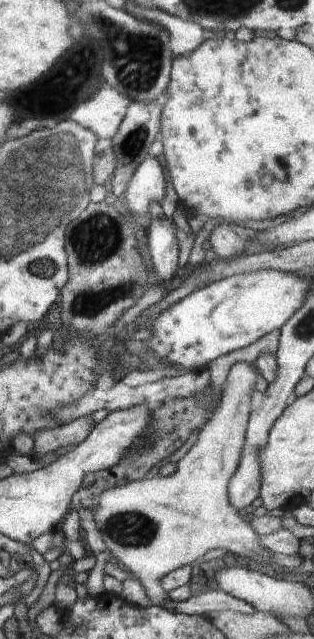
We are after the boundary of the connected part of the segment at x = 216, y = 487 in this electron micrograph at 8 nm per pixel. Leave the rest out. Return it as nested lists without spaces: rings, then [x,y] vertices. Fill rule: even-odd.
[[[244,361],[236,362],[230,368],[229,373],[227,373],[227,380],[225,381],[223,390],[221,391],[221,396],[219,397],[219,402],[213,411],[213,416],[210,416],[209,420],[201,427],[196,443],[194,443],[192,448],[184,455],[184,457],[182,457],[182,459],[179,460],[176,471],[172,475],[166,477],[156,475],[152,477],[152,479],[133,481],[126,485],[106,490],[100,496],[96,513],[94,513],[94,520],[101,533],[102,541],[104,541],[106,547],[110,549],[112,555],[114,555],[113,557],[116,557],[116,559],[118,559],[124,567],[128,567],[127,571],[134,575],[134,580],[139,581],[143,586],[143,589],[147,590],[146,595],[148,595],[148,599],[150,599],[152,606],[160,606],[162,608],[165,601],[169,599],[169,593],[163,590],[162,585],[160,584],[161,579],[165,575],[168,575],[171,571],[174,571],[175,569],[178,569],[178,567],[182,567],[186,564],[196,565],[200,559],[211,556],[213,549],[218,548],[224,548],[226,551],[233,553],[234,556],[240,555],[240,557],[251,557],[251,559],[258,561],[262,565],[270,566],[268,569],[270,570],[272,568],[276,575],[280,575],[280,577],[297,578],[287,574],[288,571],[286,571],[286,573],[282,572],[281,574],[277,573],[279,568],[282,567],[278,566],[276,561],[269,557],[269,554],[265,551],[262,545],[260,545],[260,536],[256,534],[256,531],[252,529],[252,526],[249,523],[240,518],[240,515],[238,515],[238,512],[235,509],[232,509],[228,499],[228,482],[231,480],[232,475],[234,475],[240,461],[241,451],[245,442],[245,431],[251,412],[250,401],[252,401],[252,392],[255,390],[258,374],[259,372],[257,371],[257,368],[252,367],[250,363]]]

